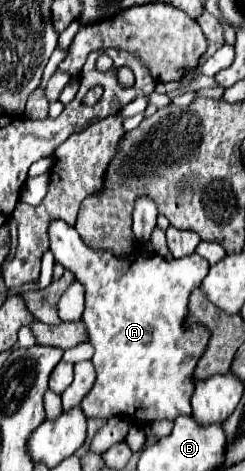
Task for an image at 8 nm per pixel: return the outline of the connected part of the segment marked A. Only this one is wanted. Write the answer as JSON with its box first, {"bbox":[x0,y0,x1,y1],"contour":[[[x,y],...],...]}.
{"bbox":[49,218,209,424],"contour":[[[55,218],[49,222],[49,242],[55,260],[65,268],[73,270],[77,280],[85,284],[87,304],[81,322],[87,328],[87,338],[95,348],[93,364],[97,370],[97,380],[91,392],[81,402],[81,410],[91,418],[111,418],[111,416],[131,416],[139,418],[141,424],[151,420],[173,420],[175,416],[191,412],[191,370],[195,360],[199,360],[203,348],[207,346],[209,332],[203,326],[183,328],[183,316],[187,314],[187,296],[197,288],[203,276],[209,272],[209,262],[197,254],[185,258],[165,260],[159,254],[143,256],[139,248],[127,258],[115,258],[111,252],[97,252],[81,242],[81,236],[65,220]]]}

